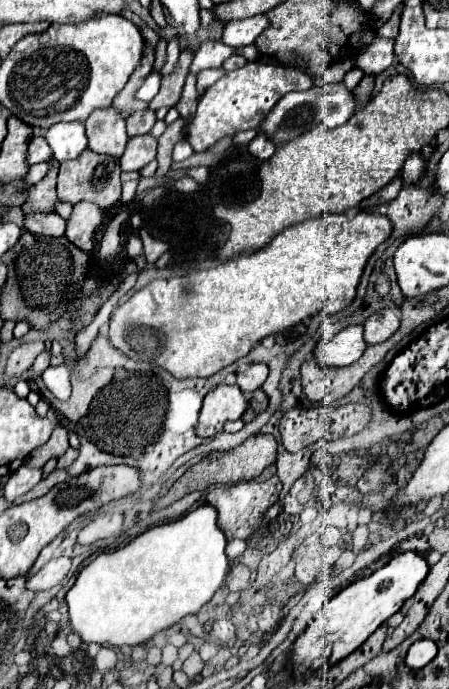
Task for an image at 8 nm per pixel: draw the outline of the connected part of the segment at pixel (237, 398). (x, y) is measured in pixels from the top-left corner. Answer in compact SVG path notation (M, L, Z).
M217 386L203 400L203 408L197 424L197 436L203 436L203 438L215 436L215 432L223 430L225 422L239 420L245 414L247 406L249 402L243 396L241 388Z

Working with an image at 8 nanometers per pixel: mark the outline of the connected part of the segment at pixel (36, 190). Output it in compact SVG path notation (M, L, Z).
M51 158L51 162L53 162L55 166L53 166L53 170L49 172L49 176L45 176L39 184L27 188L27 200L25 200L25 204L21 206L21 210L23 210L25 214L55 212L55 204L59 202L59 200L57 200L57 194L55 194L55 180L57 180L59 164L57 164L55 158Z

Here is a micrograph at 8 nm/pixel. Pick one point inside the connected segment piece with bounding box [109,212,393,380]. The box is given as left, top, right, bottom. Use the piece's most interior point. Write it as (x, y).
(193, 326)

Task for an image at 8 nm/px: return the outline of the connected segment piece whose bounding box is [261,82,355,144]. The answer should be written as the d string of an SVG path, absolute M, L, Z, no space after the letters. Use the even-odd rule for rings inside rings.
M343 82L325 84L323 88L313 86L305 92L289 92L289 96L283 96L279 100L277 108L273 108L273 112L269 112L267 120L261 124L261 132L267 134L275 144L281 144L281 140L283 142L293 140L299 134L321 124L333 110L339 110L343 114L343 122L347 122L355 114L355 94L351 90L347 90Z

